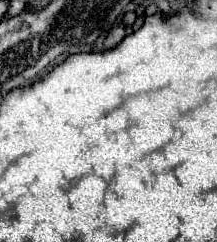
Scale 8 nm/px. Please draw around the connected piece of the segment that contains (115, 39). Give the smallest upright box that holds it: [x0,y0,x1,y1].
[105,23,129,49]

